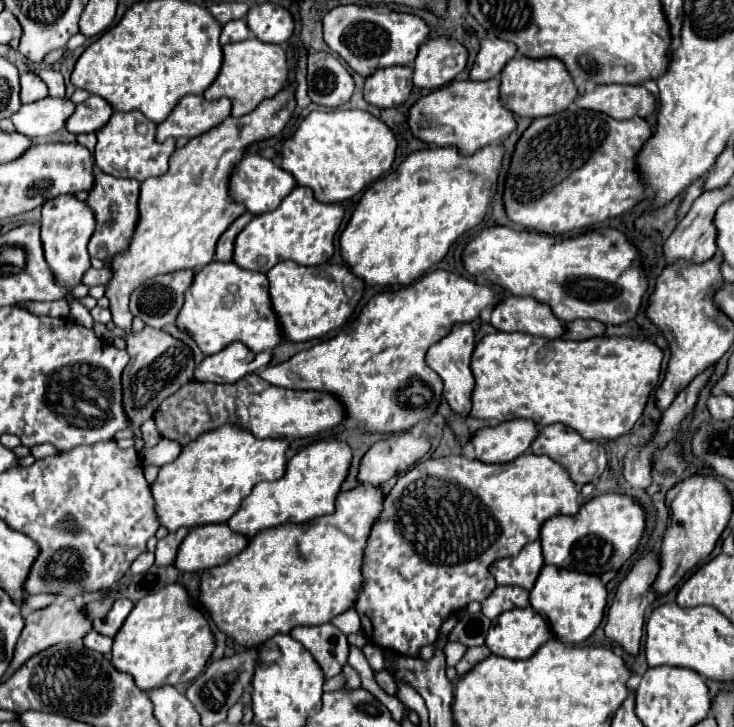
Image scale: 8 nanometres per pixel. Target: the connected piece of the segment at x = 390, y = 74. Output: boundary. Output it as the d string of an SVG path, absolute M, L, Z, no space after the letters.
M386 67L366 77L364 99L374 107L396 107L408 99L412 91L410 67Z

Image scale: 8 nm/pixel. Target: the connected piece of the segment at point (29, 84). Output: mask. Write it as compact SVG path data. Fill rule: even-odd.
M22 73L20 75L21 103L34 103L48 97L46 83L36 73Z

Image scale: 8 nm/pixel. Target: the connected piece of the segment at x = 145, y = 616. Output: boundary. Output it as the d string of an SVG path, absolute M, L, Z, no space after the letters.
M182 583L166 585L140 599L114 637L112 663L130 673L142 691L194 681L214 653L214 633Z

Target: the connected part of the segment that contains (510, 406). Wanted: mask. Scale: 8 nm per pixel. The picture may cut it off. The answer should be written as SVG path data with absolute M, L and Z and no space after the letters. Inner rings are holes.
M492 333L472 353L476 389L470 415L494 423L518 417L534 419L542 429L532 443L532 453L548 455L566 471L570 469L570 477L580 487L598 479L606 467L606 451L596 439L626 435L642 417L652 383L656 385L660 377L662 357L662 349L644 339L604 335L586 341L548 341L526 333ZM588 461L596 463L594 475L582 473Z

